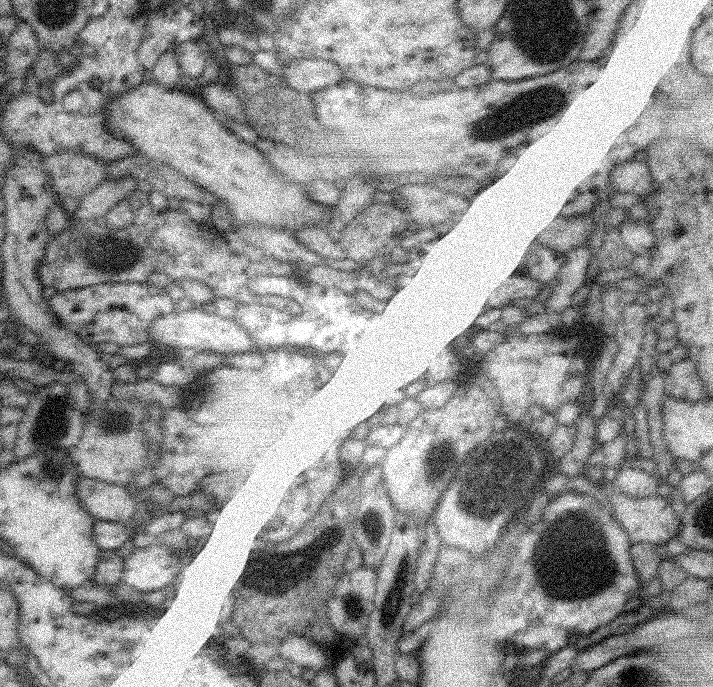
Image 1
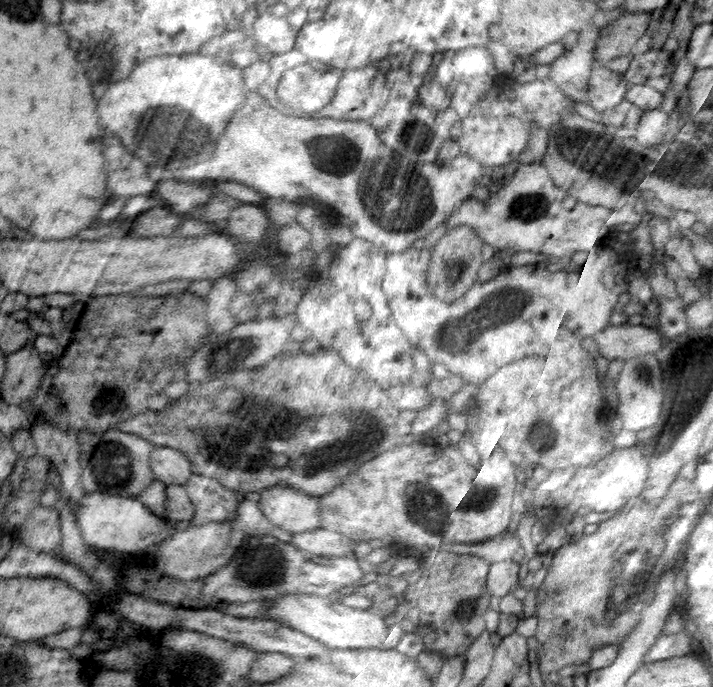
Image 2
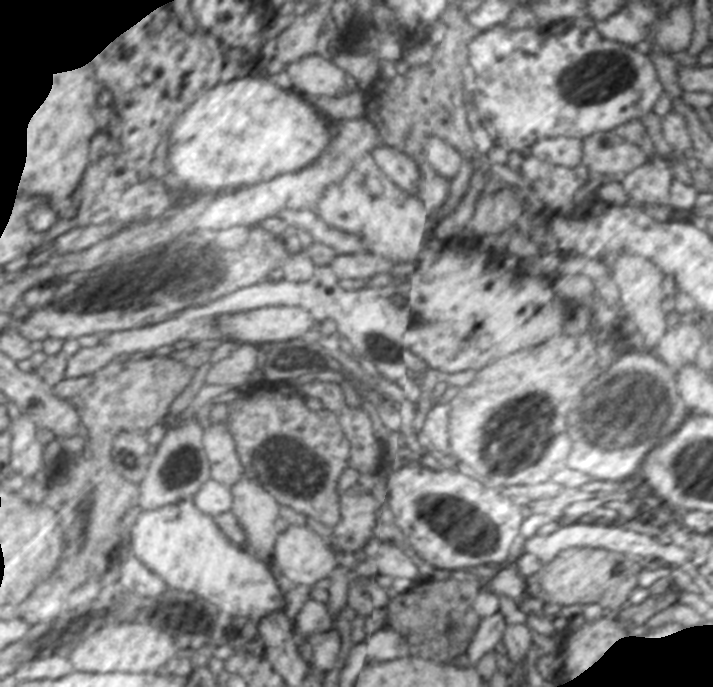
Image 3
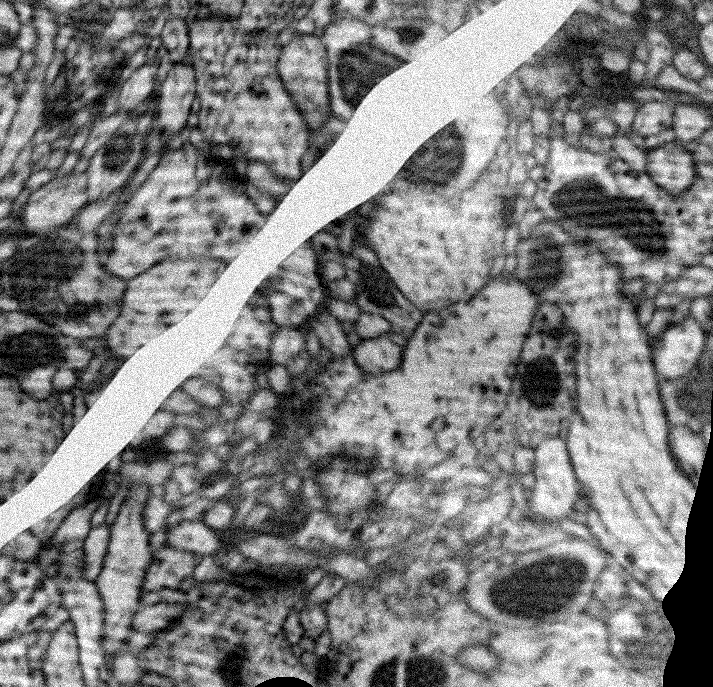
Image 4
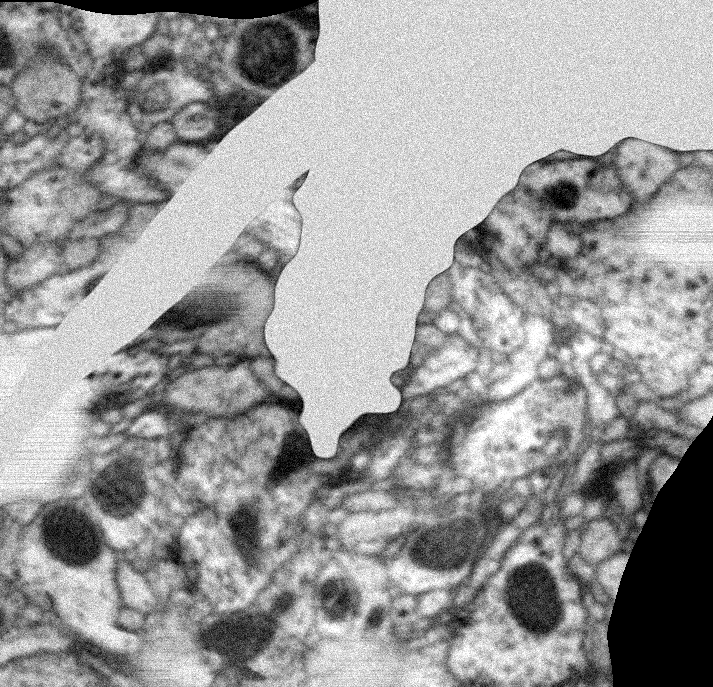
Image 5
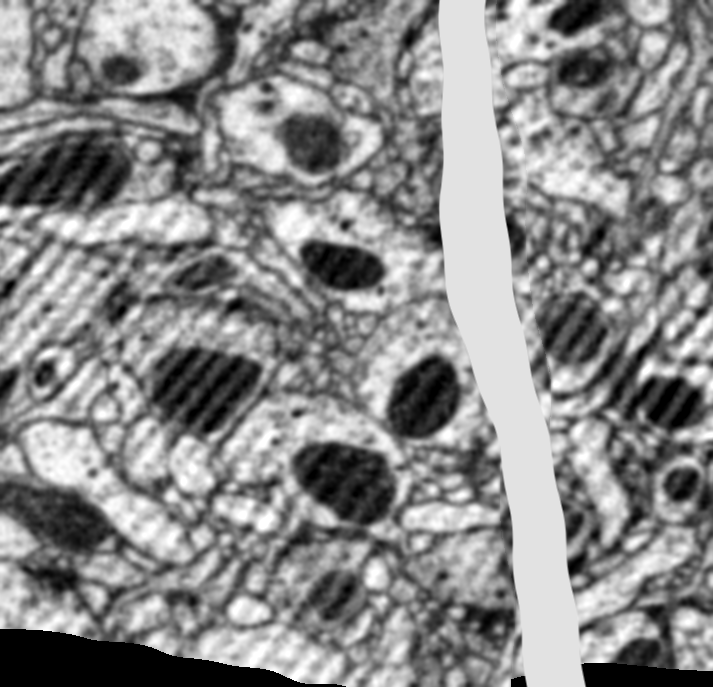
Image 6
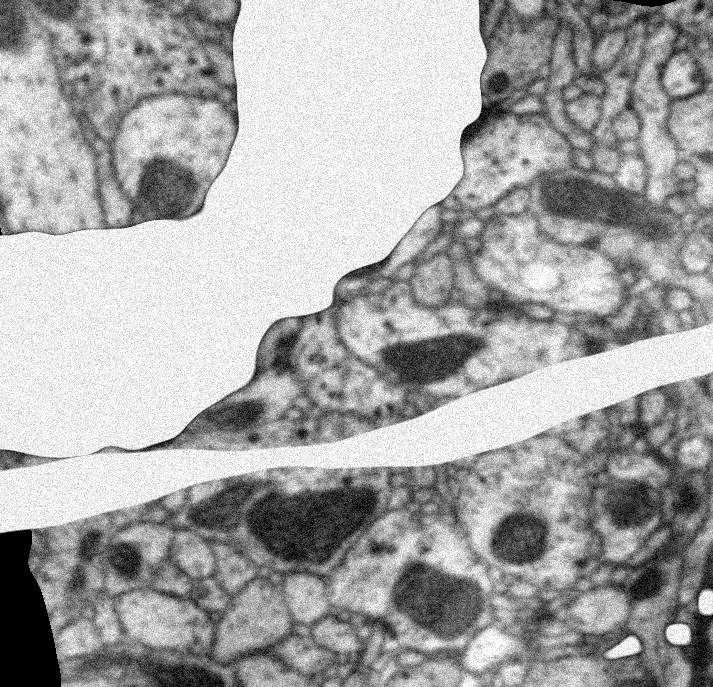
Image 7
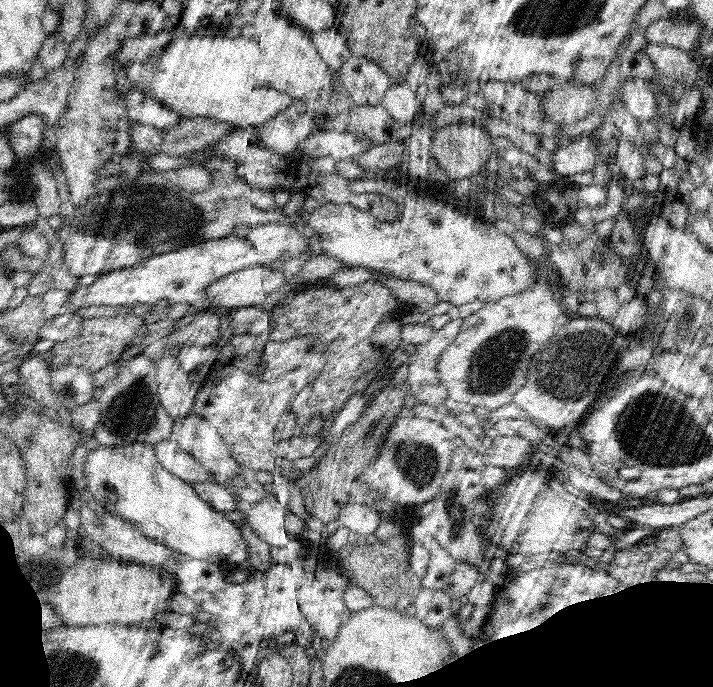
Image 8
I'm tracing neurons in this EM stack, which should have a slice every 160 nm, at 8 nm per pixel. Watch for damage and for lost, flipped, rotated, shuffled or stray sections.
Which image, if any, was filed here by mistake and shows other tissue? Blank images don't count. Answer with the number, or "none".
4

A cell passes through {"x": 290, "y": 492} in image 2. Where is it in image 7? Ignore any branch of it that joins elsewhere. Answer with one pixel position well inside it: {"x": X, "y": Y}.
{"x": 307, "y": 599}

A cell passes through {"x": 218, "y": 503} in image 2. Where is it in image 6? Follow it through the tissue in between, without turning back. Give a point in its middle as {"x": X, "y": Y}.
{"x": 132, "y": 401}

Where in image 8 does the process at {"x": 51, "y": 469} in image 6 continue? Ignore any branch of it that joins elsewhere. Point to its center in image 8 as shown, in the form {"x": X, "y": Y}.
{"x": 167, "y": 509}

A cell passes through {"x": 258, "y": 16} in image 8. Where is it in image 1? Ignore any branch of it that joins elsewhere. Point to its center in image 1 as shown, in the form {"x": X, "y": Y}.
{"x": 166, "y": 74}

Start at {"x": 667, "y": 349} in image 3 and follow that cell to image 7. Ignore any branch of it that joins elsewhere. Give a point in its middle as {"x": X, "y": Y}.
{"x": 697, "y": 452}

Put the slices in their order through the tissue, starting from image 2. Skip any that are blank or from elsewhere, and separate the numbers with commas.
2, 7, 6, 3, 8, 1, 5

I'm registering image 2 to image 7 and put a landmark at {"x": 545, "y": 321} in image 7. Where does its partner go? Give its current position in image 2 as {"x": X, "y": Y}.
{"x": 554, "y": 277}

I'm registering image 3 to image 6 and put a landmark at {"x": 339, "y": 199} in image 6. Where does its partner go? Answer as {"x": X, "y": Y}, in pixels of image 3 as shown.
{"x": 430, "y": 259}

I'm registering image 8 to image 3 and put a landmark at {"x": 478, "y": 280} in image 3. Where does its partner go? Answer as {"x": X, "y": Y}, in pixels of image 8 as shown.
{"x": 452, "y": 221}

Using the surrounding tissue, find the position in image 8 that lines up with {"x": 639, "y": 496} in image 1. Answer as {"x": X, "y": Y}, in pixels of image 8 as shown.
{"x": 706, "y": 370}

